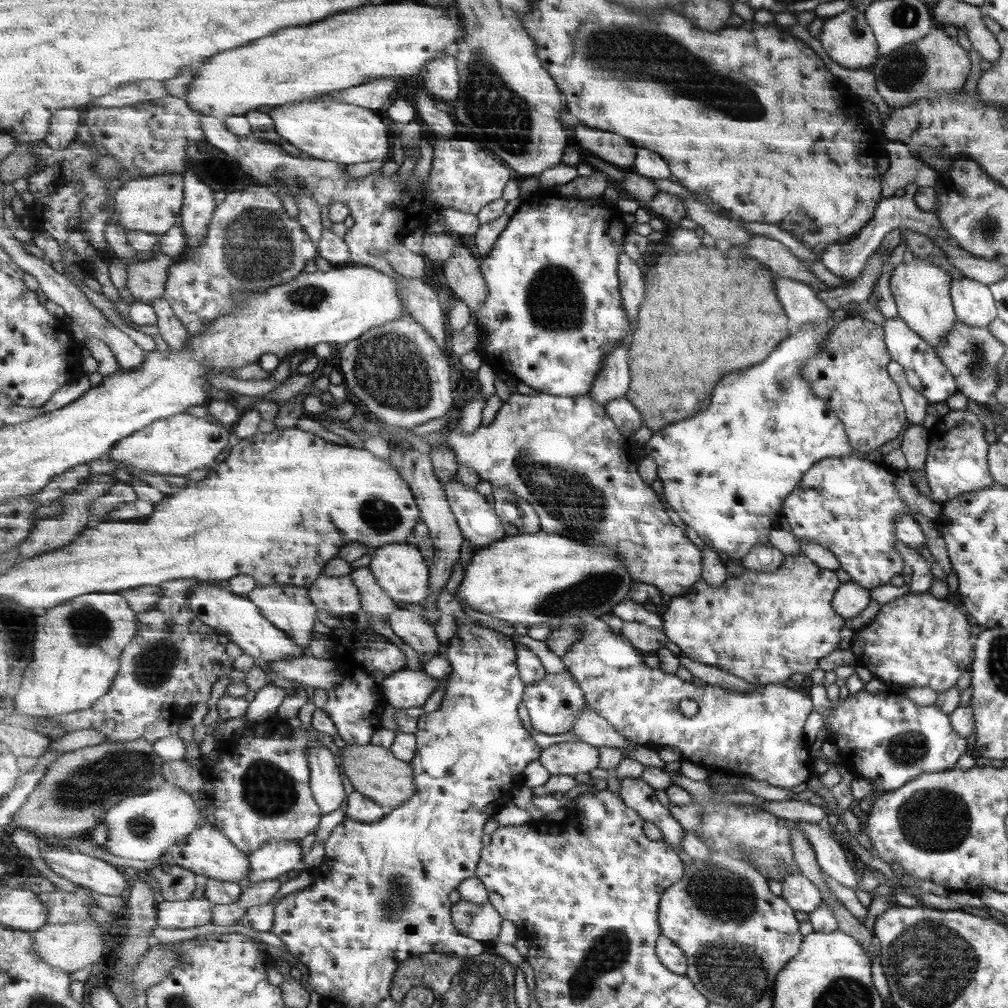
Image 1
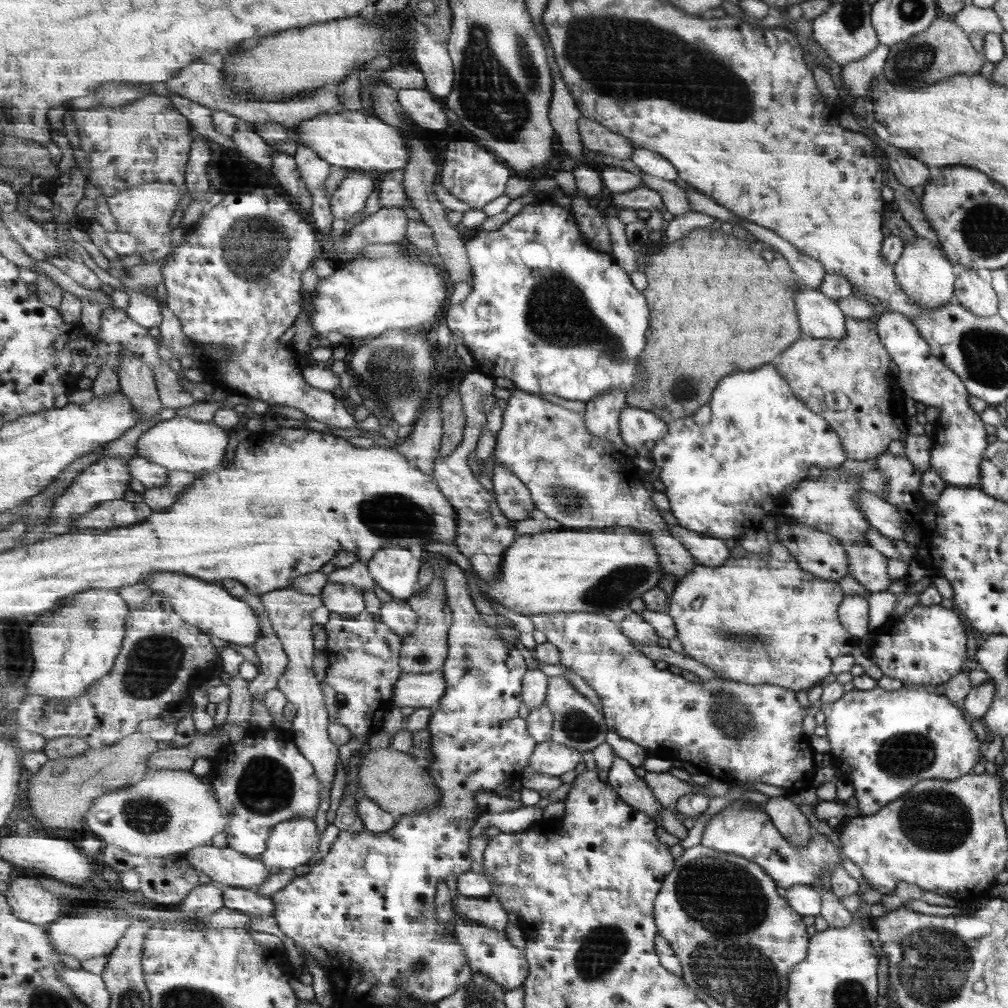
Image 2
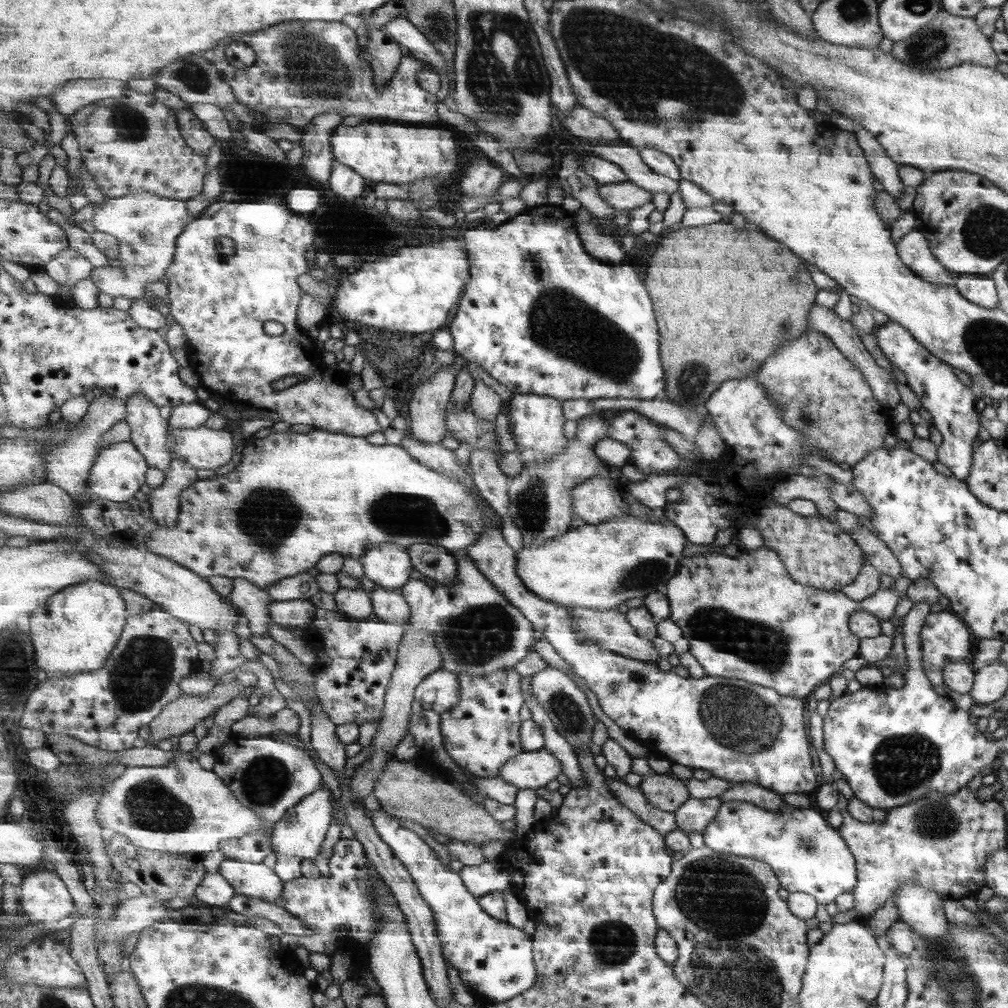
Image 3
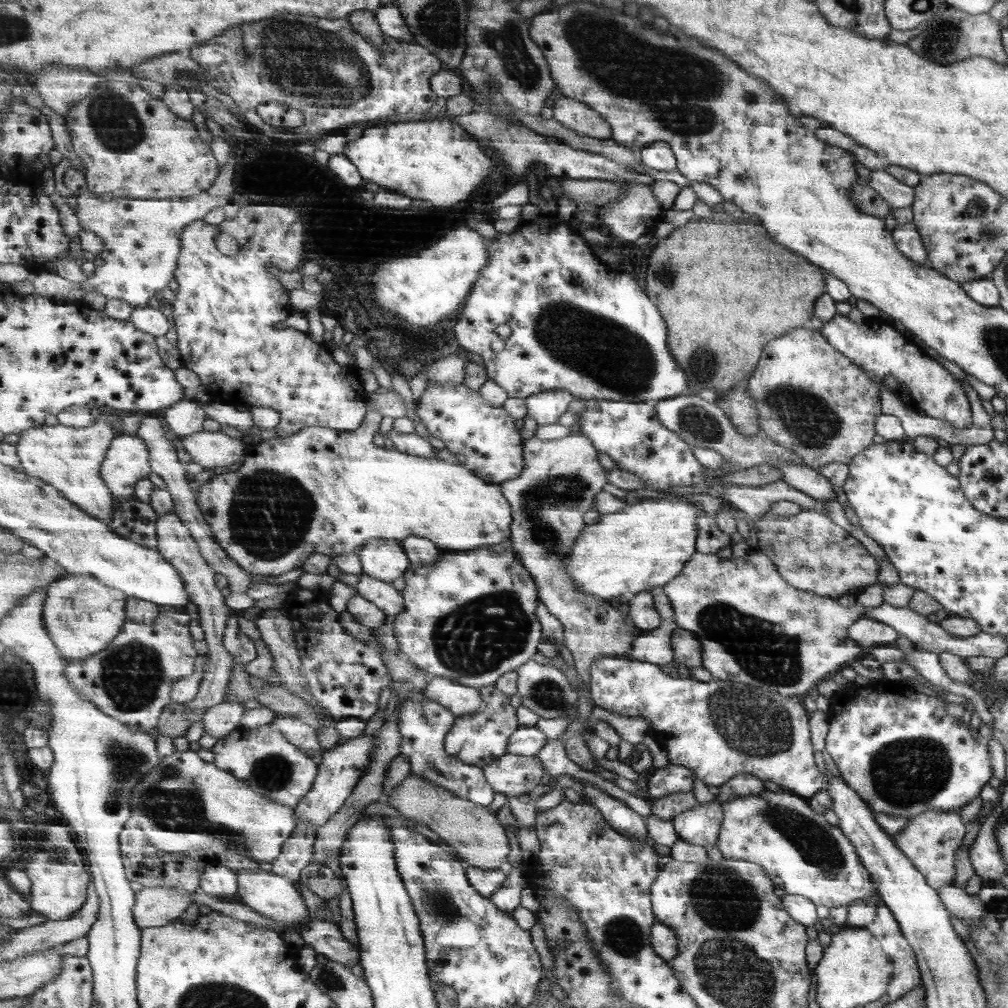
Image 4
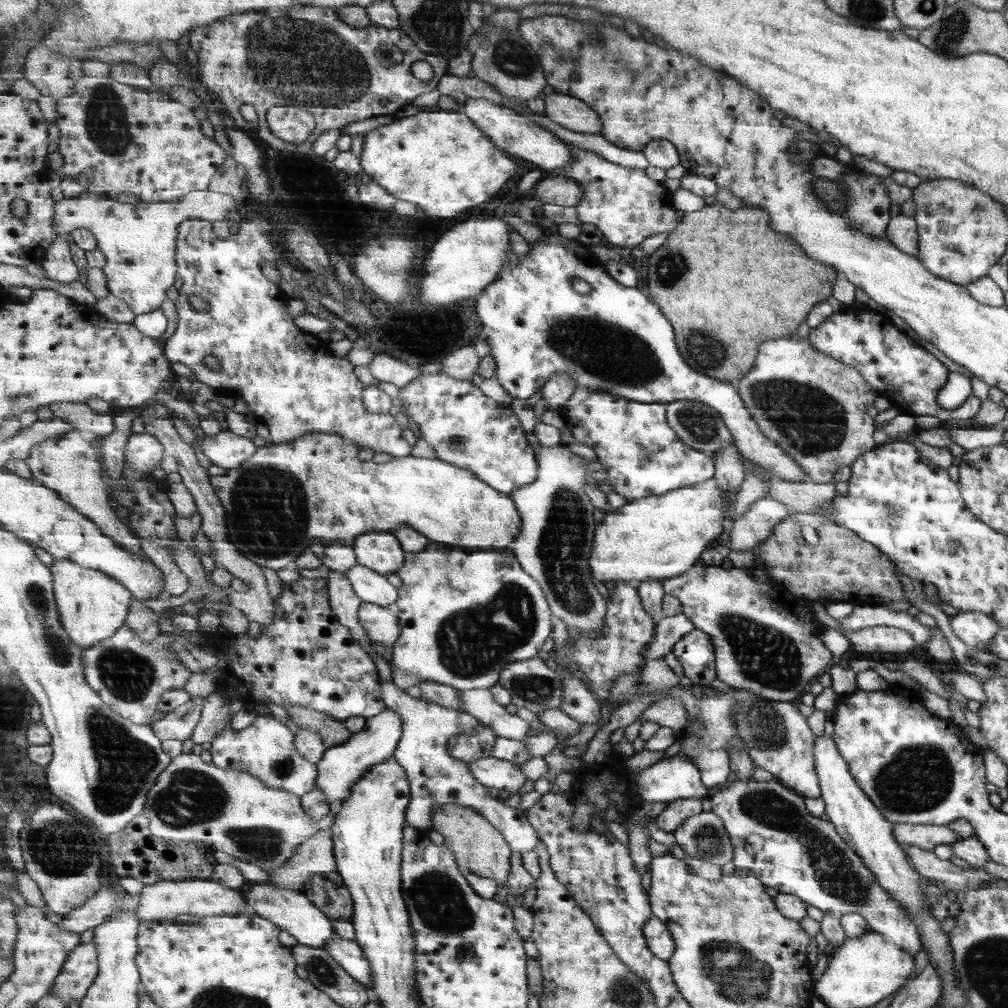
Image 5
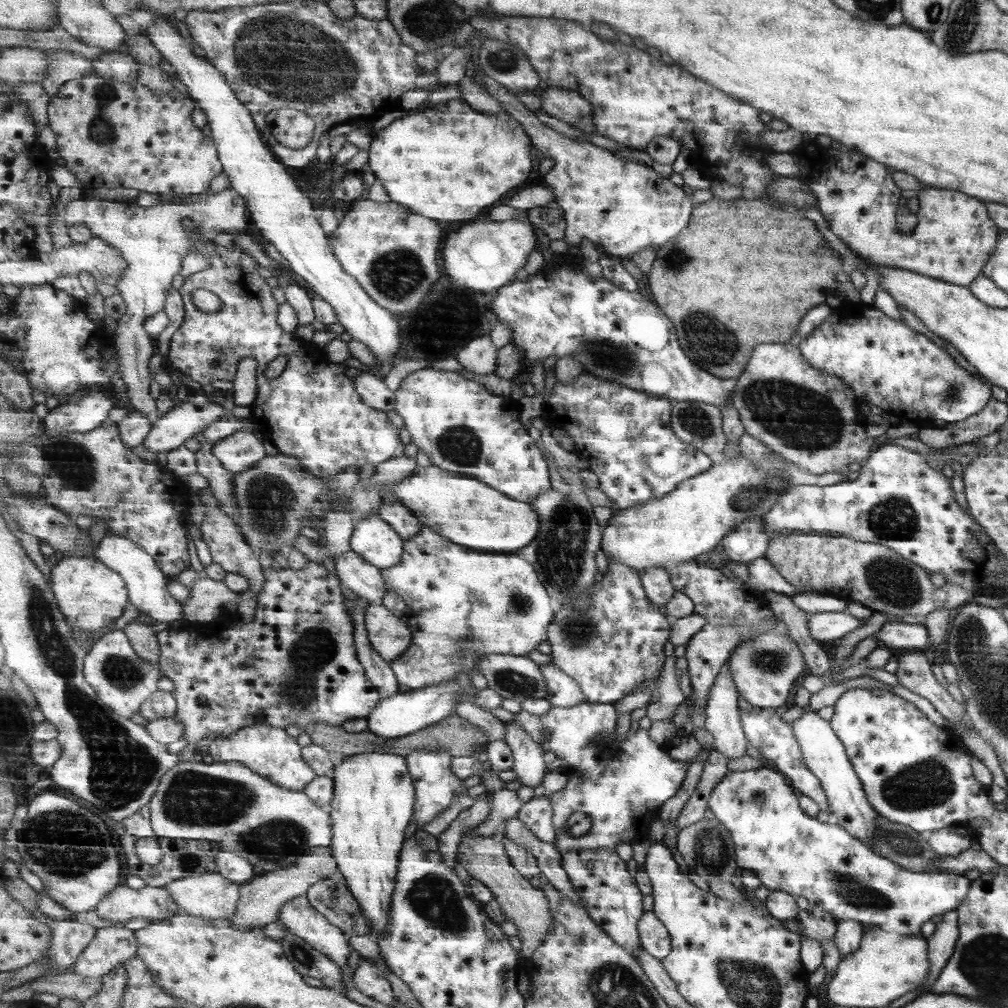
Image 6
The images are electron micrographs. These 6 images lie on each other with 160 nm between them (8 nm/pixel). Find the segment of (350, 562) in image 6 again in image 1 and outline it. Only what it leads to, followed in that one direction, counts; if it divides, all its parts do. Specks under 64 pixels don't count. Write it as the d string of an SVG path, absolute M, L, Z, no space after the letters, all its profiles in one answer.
M398 608L390 616L390 625L394 634L399 636L406 644L412 646L418 653L434 656L444 652L445 647L439 642L435 628L425 620L425 616L407 609Z

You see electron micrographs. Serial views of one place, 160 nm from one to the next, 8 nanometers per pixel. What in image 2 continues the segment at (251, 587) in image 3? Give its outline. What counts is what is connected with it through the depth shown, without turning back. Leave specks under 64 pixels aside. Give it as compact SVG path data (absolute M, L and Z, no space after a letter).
M252 593L247 601L260 616L260 623L264 632L260 632L260 639L253 648L260 659L260 671L250 682L251 694L268 693L278 688L278 682L285 674L290 663L282 640L277 636L272 622L266 617L264 606L259 594Z

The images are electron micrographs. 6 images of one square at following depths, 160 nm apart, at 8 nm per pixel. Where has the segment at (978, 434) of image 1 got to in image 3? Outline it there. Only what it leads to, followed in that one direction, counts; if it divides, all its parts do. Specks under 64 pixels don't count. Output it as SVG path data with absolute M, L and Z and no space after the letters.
M885 322L876 332L877 345L887 360L905 374L905 385L917 396L922 406L931 415L931 425L941 434L941 443L936 446L936 462L941 462L957 479L964 481L972 468L973 442L979 432L979 414L973 410L973 394L963 386L950 366L933 358L924 345L915 342L916 337L908 329L895 322Z

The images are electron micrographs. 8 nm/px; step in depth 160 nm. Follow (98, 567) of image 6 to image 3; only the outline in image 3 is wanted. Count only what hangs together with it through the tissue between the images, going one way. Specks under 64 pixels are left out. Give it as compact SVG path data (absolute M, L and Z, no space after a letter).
M89 580L58 592L30 618L38 668L53 678L103 670L124 634L128 617L125 597L109 582Z

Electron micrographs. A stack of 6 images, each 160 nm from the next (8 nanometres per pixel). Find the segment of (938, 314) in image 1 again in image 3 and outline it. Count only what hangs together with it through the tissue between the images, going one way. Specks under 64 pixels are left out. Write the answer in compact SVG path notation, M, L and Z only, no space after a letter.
M910 230L896 242L896 253L905 268L912 270L913 275L921 278L921 281L939 287L951 286L949 271L933 256L924 233Z

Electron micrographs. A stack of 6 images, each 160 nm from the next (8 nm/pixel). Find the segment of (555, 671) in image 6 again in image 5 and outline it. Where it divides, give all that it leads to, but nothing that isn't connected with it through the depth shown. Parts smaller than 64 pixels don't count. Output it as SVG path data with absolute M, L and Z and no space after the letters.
M574 674L571 677L563 677L564 699L563 712L566 712L573 720L581 725L601 724L603 720L603 708L591 694L589 688Z

